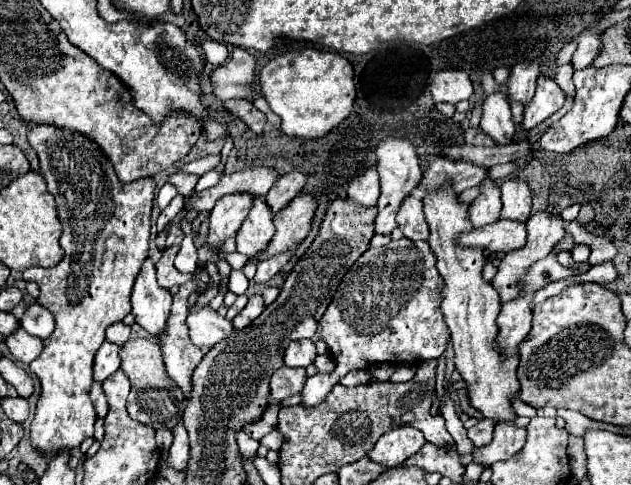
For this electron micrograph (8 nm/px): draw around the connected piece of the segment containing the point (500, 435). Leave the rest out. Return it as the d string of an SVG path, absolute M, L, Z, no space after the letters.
M497 424L493 444L489 444L489 448L475 448L475 460L485 466L491 466L499 460L507 460L525 446L525 438L525 428L519 428L515 424Z

